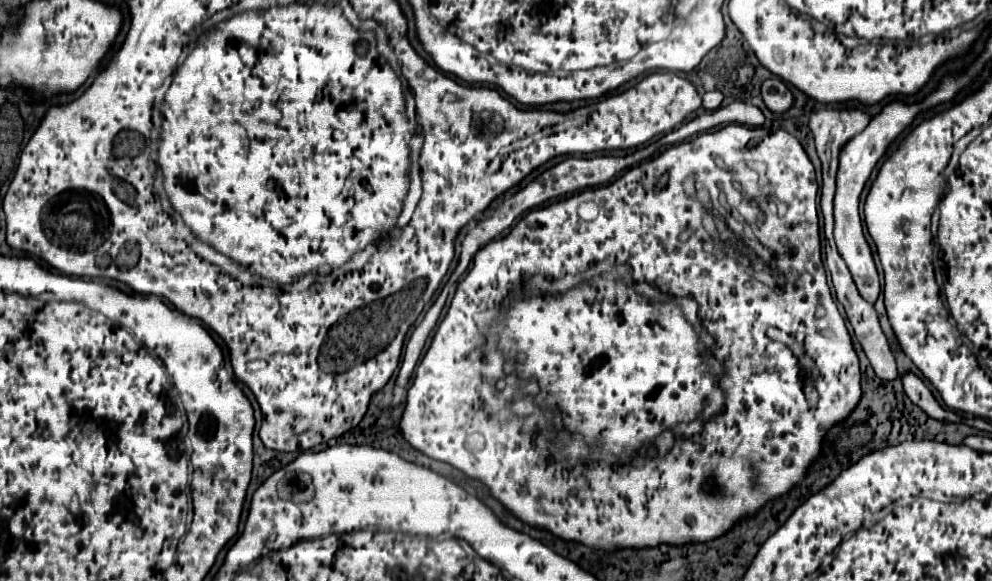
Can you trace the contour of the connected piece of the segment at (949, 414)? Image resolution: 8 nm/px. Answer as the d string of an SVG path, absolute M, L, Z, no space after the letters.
M905 372L901 376L901 382L903 382L903 388L905 388L905 394L911 398L913 404L917 404L919 408L923 408L929 416L937 418L937 420L949 420L949 422L959 422L959 414L953 412L953 410L947 410L943 408L931 394L931 390L925 386L925 382L913 374L913 372Z

